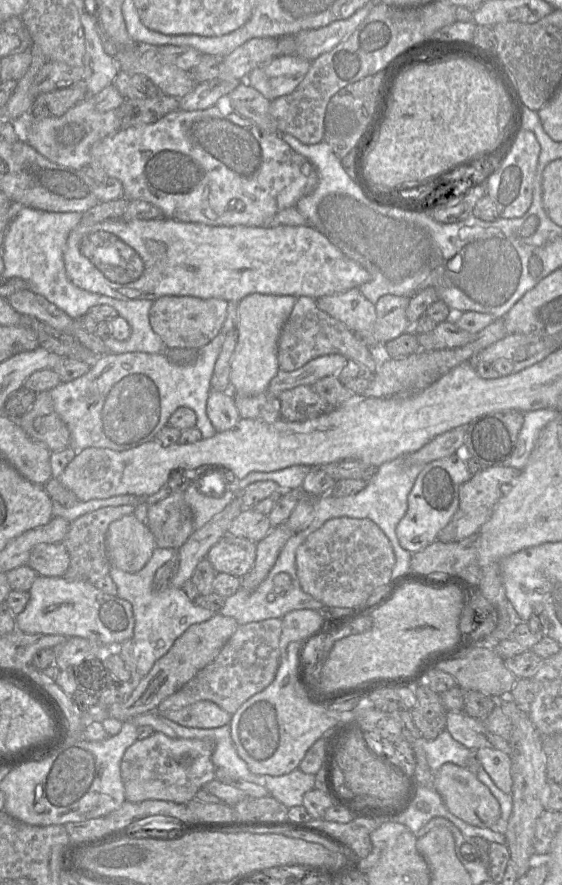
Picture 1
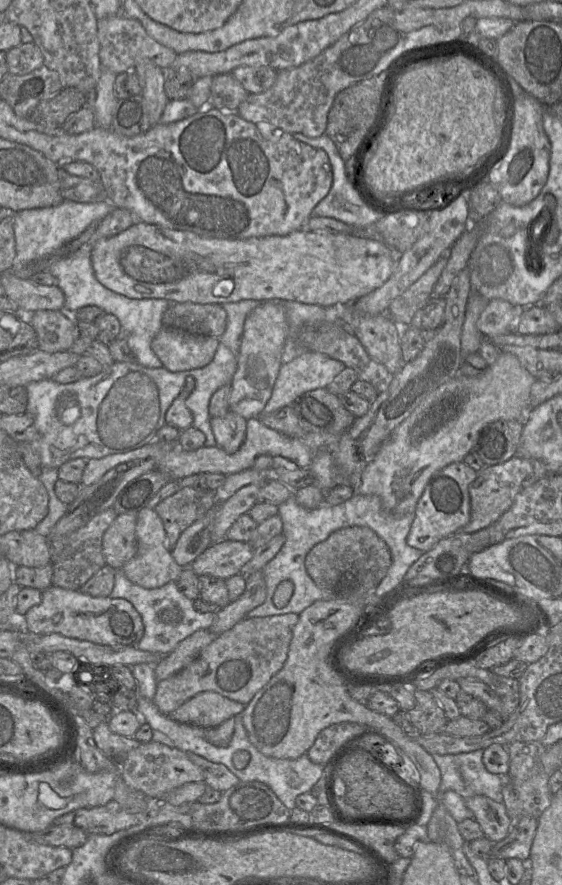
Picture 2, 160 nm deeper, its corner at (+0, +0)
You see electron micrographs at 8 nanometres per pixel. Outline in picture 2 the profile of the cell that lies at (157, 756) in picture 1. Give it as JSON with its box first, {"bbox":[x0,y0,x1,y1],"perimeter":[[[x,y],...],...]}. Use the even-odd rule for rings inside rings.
{"bbox":[119,741,204,799],"perimeter":[[[155,741],[140,743],[126,755],[119,767],[120,776],[130,788],[152,799],[160,799],[186,783],[204,781],[203,770],[188,758],[186,752]]]}

